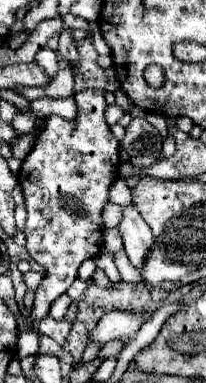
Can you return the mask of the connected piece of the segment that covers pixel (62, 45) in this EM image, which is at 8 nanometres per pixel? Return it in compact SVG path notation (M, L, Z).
M65 27L65 29L59 33L59 53L69 59L71 67L75 67L79 55L77 55L75 41L73 41L73 37L71 37L71 29L69 29L69 27Z

